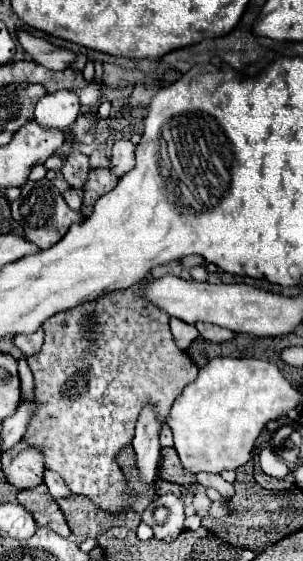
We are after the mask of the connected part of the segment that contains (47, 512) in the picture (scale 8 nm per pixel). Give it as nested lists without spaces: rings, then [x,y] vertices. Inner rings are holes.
[[[38,485],[34,489],[26,489],[18,493],[18,503],[28,509],[34,515],[36,525],[44,525],[50,527],[52,531],[56,531],[62,537],[70,535],[70,527],[58,507],[58,503],[50,497],[46,485]]]

